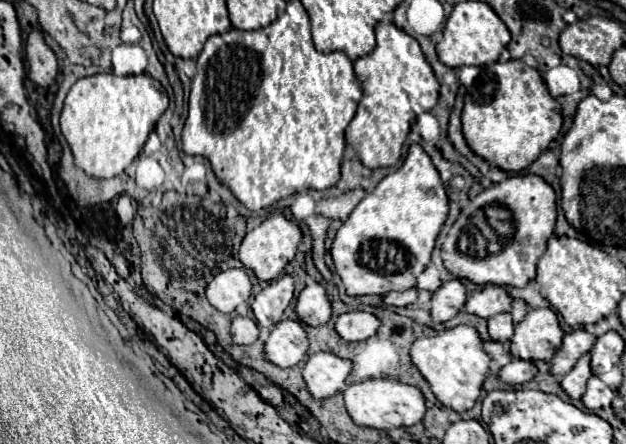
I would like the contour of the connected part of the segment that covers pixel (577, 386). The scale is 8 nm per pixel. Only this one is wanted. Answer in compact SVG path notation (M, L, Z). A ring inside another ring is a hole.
M589 353L587 355L581 355L581 359L575 363L575 367L561 379L561 387L563 391L571 397L571 399L581 399L581 395L585 393L585 385L587 385L587 379L591 377L591 357Z

